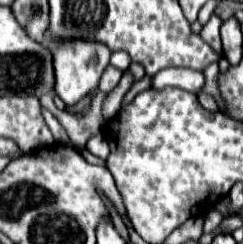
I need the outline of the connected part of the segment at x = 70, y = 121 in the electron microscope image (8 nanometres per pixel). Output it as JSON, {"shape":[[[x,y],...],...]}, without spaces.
{"shape":[[[53,92],[47,93],[41,97],[41,106],[48,109],[59,122],[63,124],[63,128],[66,130],[67,135],[71,142],[77,146],[77,148],[83,148],[85,142],[99,134],[103,130],[103,116],[101,116],[101,104],[103,100],[107,98],[109,92],[97,92],[95,94],[95,102],[91,102],[87,106],[87,110],[83,112],[83,118],[79,119],[74,114],[67,113],[64,110],[58,109],[53,103]]]}

